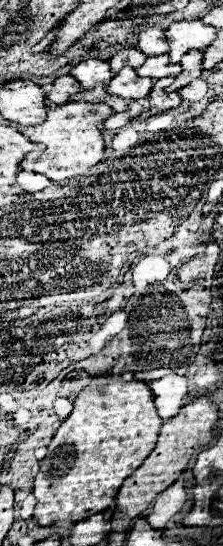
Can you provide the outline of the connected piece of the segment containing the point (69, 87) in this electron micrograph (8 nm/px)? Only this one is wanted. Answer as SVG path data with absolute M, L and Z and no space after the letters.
M58 76L52 84L50 84L50 90L46 92L46 98L50 104L64 104L70 100L72 94L76 94L80 90L80 84L76 82L76 78L72 76Z

